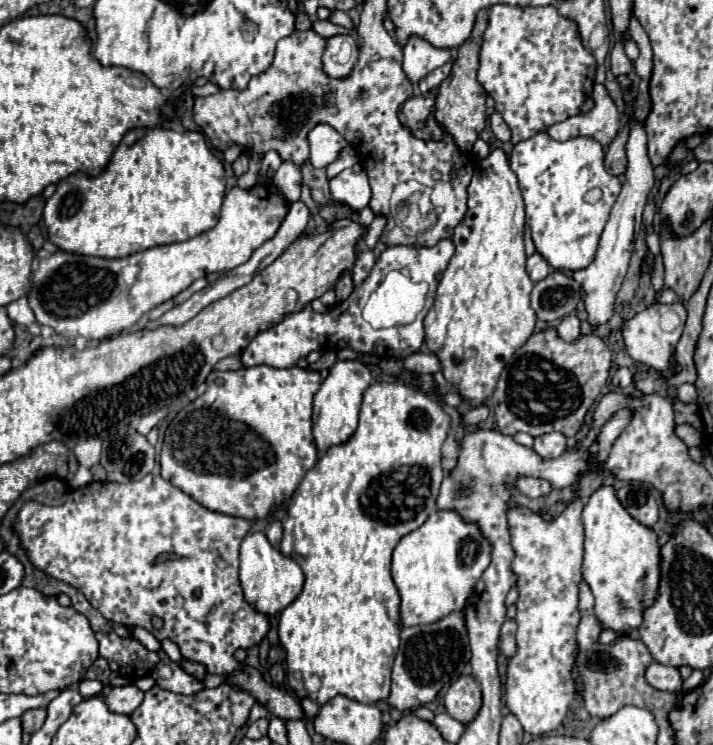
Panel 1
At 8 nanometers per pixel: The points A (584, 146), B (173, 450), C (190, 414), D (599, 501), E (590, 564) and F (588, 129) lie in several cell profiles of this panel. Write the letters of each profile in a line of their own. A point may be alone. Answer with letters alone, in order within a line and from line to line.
A
B C
D E
F

